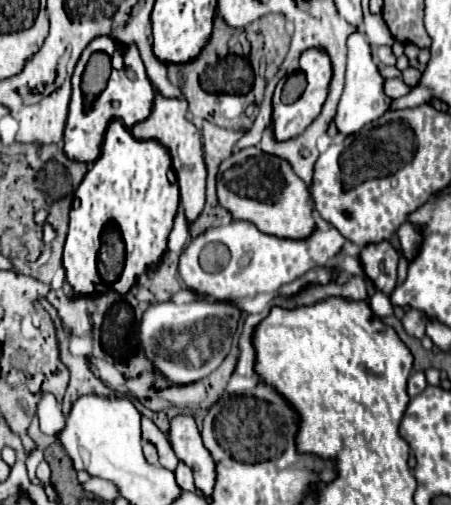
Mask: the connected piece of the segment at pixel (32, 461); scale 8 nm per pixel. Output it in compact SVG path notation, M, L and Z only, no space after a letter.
M39 448L35 449L26 456L25 464L27 467L28 476L30 481L35 485L39 484L39 481L36 478L36 467L38 466L38 463L42 460L44 460L44 454L43 450Z

